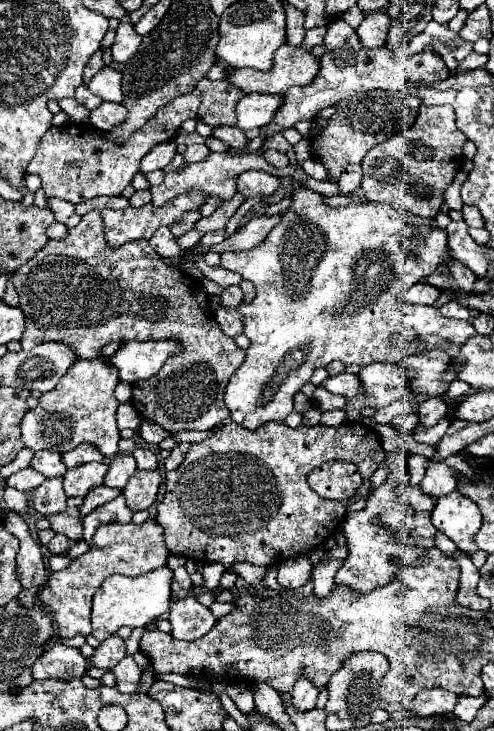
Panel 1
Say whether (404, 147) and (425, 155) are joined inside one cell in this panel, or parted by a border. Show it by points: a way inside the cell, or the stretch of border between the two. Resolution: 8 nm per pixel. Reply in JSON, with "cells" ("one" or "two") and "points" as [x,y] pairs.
{"cells":"one","points":[[414,150]]}

